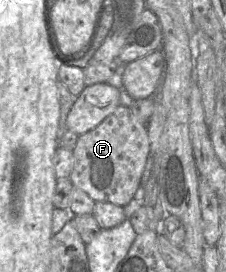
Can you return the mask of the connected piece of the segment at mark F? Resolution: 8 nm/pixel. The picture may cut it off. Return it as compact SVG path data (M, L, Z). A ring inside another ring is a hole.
M119 103L94 129L79 135L72 149L73 166L69 179L95 203L109 202L124 207L134 196L149 154L146 122L135 108Z

